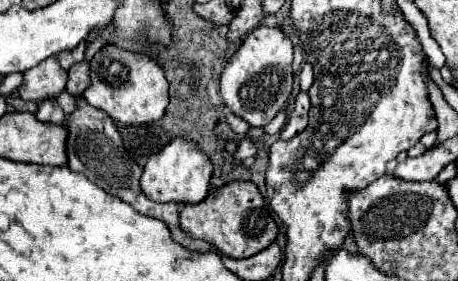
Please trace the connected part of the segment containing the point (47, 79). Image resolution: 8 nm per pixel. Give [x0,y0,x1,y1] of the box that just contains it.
[19,59,67,101]

